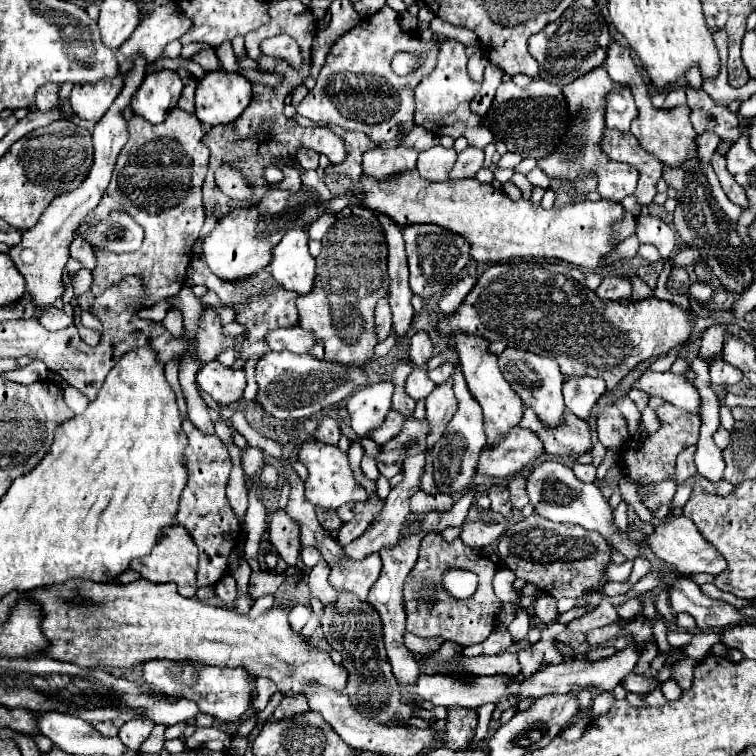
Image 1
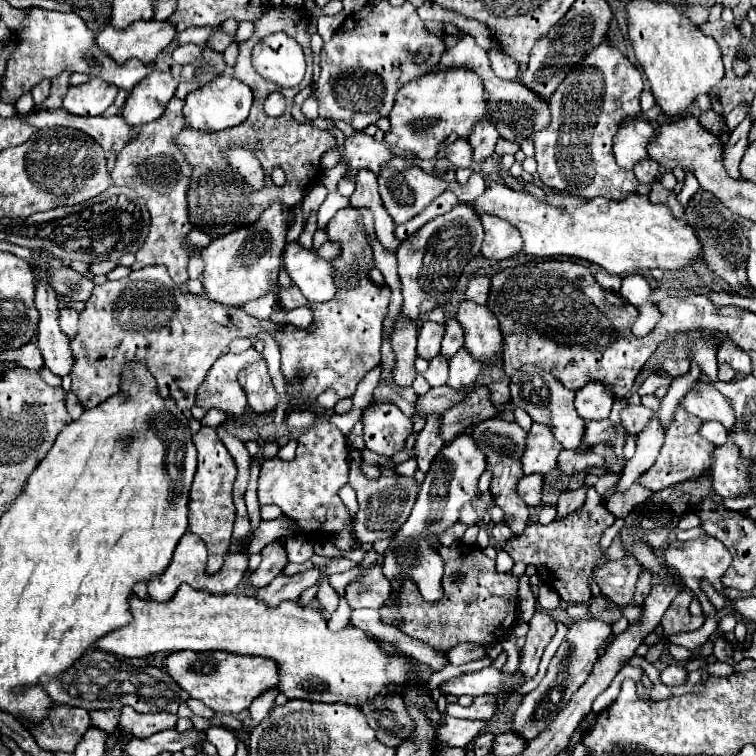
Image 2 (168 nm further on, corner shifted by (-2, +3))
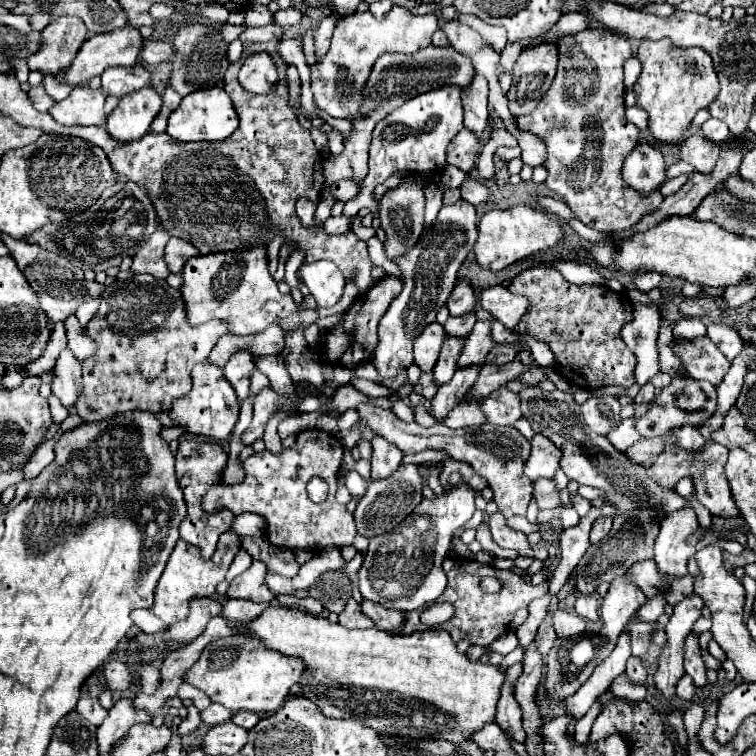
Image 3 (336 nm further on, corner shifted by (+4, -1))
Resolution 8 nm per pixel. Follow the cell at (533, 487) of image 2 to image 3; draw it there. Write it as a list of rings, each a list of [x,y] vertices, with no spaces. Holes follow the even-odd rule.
[[[538,479],[534,483],[534,497],[540,509],[554,509],[560,505],[560,489],[550,479]]]

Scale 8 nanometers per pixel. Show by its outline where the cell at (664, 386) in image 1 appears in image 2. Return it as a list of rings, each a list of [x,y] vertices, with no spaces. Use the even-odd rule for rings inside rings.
[[[696,381],[694,385],[696,389],[700,389],[700,393],[688,391],[680,401],[680,407],[700,417],[702,421],[720,421],[730,431],[734,425],[734,413],[730,409],[728,399],[720,391],[716,391],[714,385],[710,383]]]

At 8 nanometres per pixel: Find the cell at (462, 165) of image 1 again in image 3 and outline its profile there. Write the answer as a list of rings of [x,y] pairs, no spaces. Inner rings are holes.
[[[474,75],[470,85],[462,89],[462,103],[464,103],[464,127],[474,131],[478,137],[488,125],[488,83],[482,75]]]

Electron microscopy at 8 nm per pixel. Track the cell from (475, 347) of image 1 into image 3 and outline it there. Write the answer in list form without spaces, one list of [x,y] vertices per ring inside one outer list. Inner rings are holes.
[[[458,277],[456,285],[446,301],[446,307],[450,309],[450,315],[464,315],[468,311],[474,311],[474,307],[476,307],[474,291],[464,277]]]

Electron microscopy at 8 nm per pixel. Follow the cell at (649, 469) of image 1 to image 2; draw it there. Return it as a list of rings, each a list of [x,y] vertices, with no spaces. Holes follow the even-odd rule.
[[[678,407],[676,413],[674,413],[674,419],[670,423],[670,427],[666,429],[666,439],[664,439],[660,457],[656,459],[656,463],[654,463],[654,467],[650,471],[646,471],[644,475],[640,475],[638,483],[642,487],[646,487],[646,489],[660,491],[664,487],[682,483],[686,479],[698,477],[704,471],[708,471],[710,469],[710,453],[712,453],[714,445],[710,441],[704,441],[704,437],[700,437],[700,433],[698,433],[700,425],[702,425],[702,421],[698,417],[686,413],[682,407]]]

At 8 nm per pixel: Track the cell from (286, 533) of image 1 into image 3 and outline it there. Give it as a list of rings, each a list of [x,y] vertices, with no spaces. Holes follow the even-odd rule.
[[[254,561],[250,569],[246,569],[242,575],[238,575],[230,583],[226,597],[228,599],[248,599],[256,603],[270,603],[274,595],[266,587],[264,575],[266,575],[266,565],[262,561]]]

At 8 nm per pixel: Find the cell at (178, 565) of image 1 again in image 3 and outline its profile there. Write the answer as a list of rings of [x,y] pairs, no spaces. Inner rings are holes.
[[[234,531],[222,533],[220,543],[216,545],[216,551],[210,557],[210,561],[204,561],[202,555],[198,553],[198,549],[194,545],[178,539],[178,543],[176,543],[176,547],[174,547],[174,551],[172,551],[168,563],[166,563],[166,569],[164,569],[164,573],[162,573],[162,577],[160,577],[158,585],[156,585],[156,593],[154,593],[154,613],[166,625],[172,625],[176,621],[186,619],[190,599],[194,599],[194,597],[212,597],[214,591],[216,591],[216,585],[220,581],[224,581],[226,571],[232,565],[234,555],[238,551],[240,551],[240,537]]]

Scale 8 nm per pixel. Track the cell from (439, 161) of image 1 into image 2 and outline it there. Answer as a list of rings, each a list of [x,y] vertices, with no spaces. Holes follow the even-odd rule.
[[[456,139],[454,143],[446,145],[446,157],[456,169],[472,165],[472,149],[466,139]]]

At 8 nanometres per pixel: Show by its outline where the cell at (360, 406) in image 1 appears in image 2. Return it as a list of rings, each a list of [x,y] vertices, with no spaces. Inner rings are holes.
[[[372,399],[362,411],[366,449],[378,455],[394,455],[404,449],[404,441],[412,431],[412,421],[392,401]]]

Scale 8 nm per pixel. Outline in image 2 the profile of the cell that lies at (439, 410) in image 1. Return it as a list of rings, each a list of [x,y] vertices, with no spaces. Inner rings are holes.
[[[460,349],[450,359],[450,377],[448,377],[446,385],[450,389],[456,389],[456,393],[468,391],[474,385],[478,373],[480,373],[480,367],[482,367],[480,361],[474,361],[466,349]]]

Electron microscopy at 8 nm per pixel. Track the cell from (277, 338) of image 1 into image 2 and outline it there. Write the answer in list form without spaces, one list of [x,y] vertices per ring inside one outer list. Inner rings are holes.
[[[162,265],[132,271],[118,281],[96,285],[80,315],[76,337],[72,337],[72,389],[86,409],[92,409],[118,391],[120,369],[128,361],[142,361],[158,381],[162,397],[172,397],[182,411],[194,405],[196,389],[214,361],[228,351],[234,339],[254,339],[260,333],[276,335],[284,325],[246,315],[238,307],[216,305],[202,295],[184,295],[172,283]]]

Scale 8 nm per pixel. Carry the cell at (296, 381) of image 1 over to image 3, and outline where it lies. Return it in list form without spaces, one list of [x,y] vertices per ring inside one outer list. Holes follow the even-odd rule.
[[[236,351],[230,357],[230,361],[226,363],[224,375],[230,381],[230,385],[234,387],[238,399],[248,397],[252,371],[254,371],[254,363],[252,363],[252,355],[248,355],[248,351]]]

